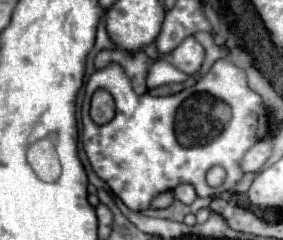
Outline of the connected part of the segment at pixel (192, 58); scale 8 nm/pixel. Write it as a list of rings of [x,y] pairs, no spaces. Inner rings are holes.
[[[187,38],[183,44],[179,44],[171,56],[169,56],[169,62],[185,72],[187,76],[193,76],[201,70],[201,64],[205,60],[205,48],[195,40],[195,38]]]

